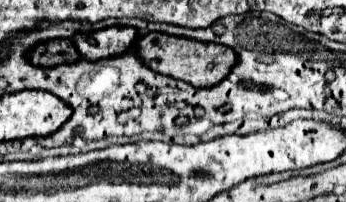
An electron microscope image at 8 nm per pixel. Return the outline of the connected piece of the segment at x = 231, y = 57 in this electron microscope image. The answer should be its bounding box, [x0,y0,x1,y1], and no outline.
[132,32,236,88]

